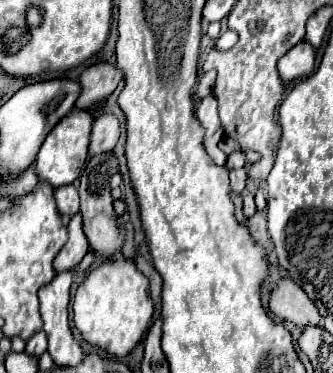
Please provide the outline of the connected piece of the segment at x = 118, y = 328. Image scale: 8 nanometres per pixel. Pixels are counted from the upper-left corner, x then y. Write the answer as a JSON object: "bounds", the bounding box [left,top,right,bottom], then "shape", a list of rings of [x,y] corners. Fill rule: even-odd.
{"bounds":[72,257,154,357],"shape":[[[124,257],[106,259],[92,269],[76,289],[72,307],[74,325],[88,343],[122,357],[130,353],[148,331],[150,317],[154,313],[154,303],[148,291],[148,279],[136,269],[134,261]]]}

